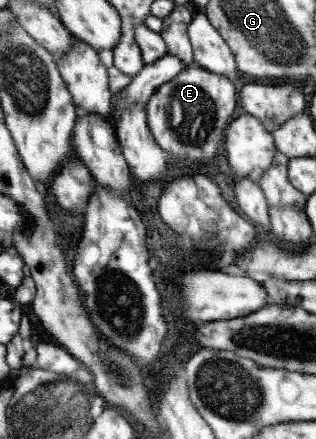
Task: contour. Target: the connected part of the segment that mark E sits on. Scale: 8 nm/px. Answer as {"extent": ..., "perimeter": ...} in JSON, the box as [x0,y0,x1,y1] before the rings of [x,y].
{"extent":[145,65,236,162],"perimeter":[[[196,65],[185,67],[175,77],[162,82],[145,102],[146,123],[153,140],[177,162],[211,158],[222,144],[225,127],[235,110],[236,91],[225,75]]]}

